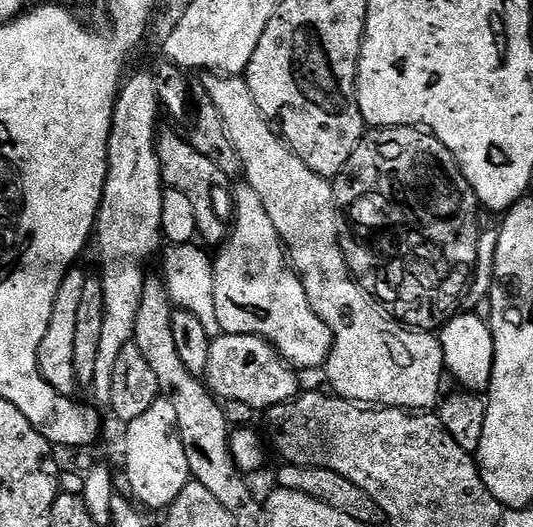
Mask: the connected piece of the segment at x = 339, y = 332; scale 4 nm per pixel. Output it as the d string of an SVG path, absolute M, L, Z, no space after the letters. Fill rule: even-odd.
M209 75L204 79L206 81L203 81L203 88L207 95L211 95L211 103L215 103L219 115L223 115L227 135L231 135L235 151L239 151L244 184L255 187L259 199L263 199L267 216L271 223L275 223L275 231L279 231L279 239L285 246L288 264L303 283L303 291L307 291L307 303L311 303L311 311L315 311L315 315L319 315L319 319L323 319L323 323L327 323L331 331L333 346L323 366L323 374L325 373L326 379L329 380L328 388L336 396L366 407L406 411L432 410L439 401L439 375L446 372L440 340L432 332L418 331L402 325L350 276L337 234L338 211L333 201L332 184L315 171L311 171L311 167L307 167L307 163L303 163L303 159L299 159L299 155L295 155L285 144L269 118L263 115L263 111L259 111L259 103L255 103L251 87L247 87L247 83L240 76Z

